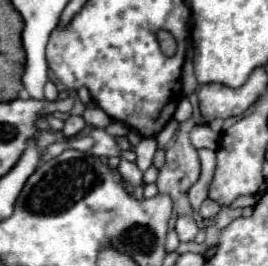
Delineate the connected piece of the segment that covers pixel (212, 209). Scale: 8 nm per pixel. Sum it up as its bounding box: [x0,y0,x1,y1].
[199,200,221,220]

